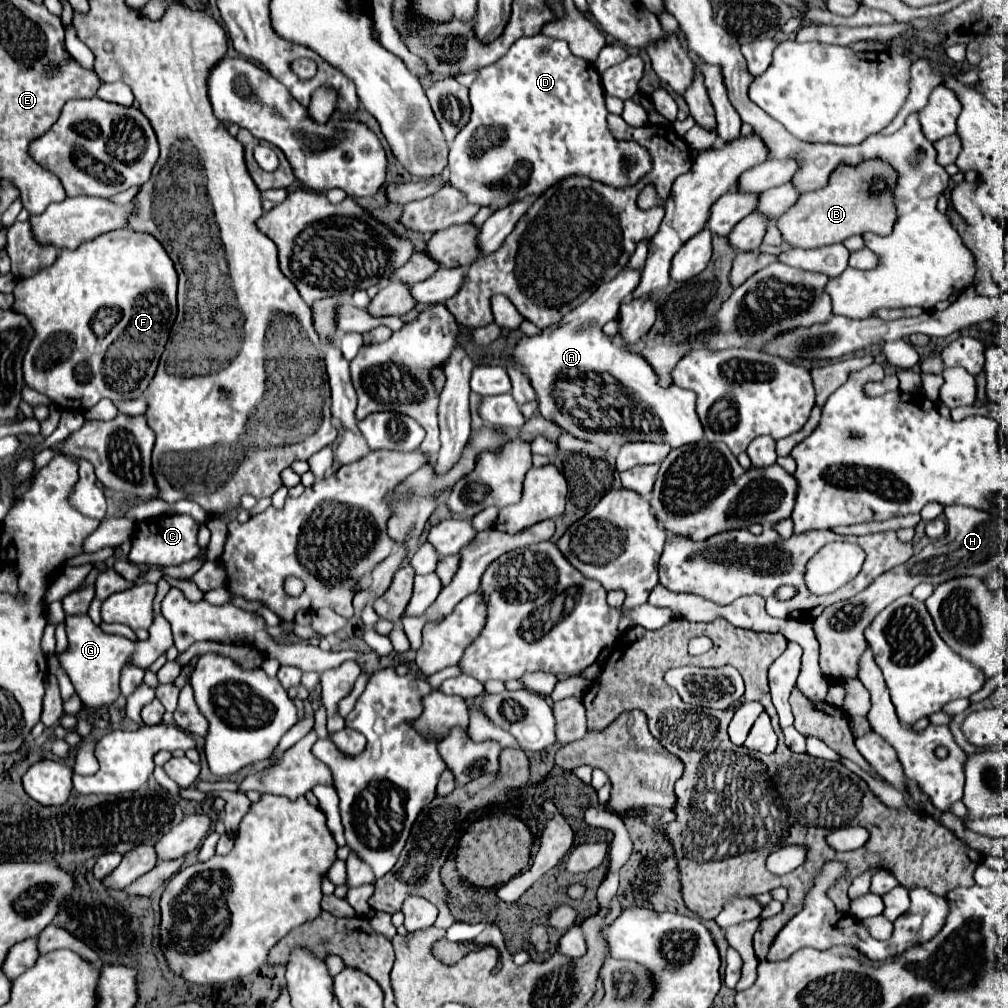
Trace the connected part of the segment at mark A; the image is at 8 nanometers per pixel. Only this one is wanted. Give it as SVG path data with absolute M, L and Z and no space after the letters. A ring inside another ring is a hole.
M622 270L614 280L602 284L586 302L576 306L576 310L568 312L558 324L544 328L536 336L524 336L520 344L512 352L512 362L528 376L532 388L538 394L538 408L544 418L550 418L552 422L558 422L568 434L594 442L602 450L606 450L610 444L626 444L626 442L638 442L638 440L650 440L650 442L670 442L672 448L698 442L702 440L702 424L696 414L696 398L692 390L682 390L678 386L670 386L670 390L662 390L658 386L658 378L654 378L654 370L650 370L650 364L636 352L630 352L628 348L614 346L610 338L602 332L602 326L618 316L618 308L622 300L626 300L634 286L638 286L638 274L640 270ZM574 410L582 410L584 414L610 414L612 424L616 424L616 430L600 428L600 430L588 430L578 424L578 418L574 416Z

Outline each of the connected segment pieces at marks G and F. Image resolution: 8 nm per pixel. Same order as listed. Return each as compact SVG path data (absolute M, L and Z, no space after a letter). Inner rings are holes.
M158 612L154 614L154 624L150 626L148 640L130 640L120 634L102 632L88 614L66 616L66 632L68 632L68 648L58 654L58 662L62 670L70 676L76 694L90 708L110 706L120 694L120 674L126 664L134 664L138 668L148 668L158 656L162 656L168 648L174 646L172 630L168 620ZM90 676L90 678L88 678Z
M118 228L84 242L78 250L62 250L50 268L40 270L32 278L22 278L14 288L14 310L26 314L36 330L34 342L30 342L24 356L26 384L48 396L60 408L78 412L90 410L102 398L110 398L112 402L140 398L158 368L176 318L176 286L178 274L174 262L164 246L146 232ZM104 306L118 306L122 310L122 320L106 336L96 336L92 318Z

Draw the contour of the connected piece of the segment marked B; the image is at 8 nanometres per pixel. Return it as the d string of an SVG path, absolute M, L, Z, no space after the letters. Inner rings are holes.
M862 162L862 166L838 166L838 170L834 170L834 174L830 176L828 186L824 186L822 190L802 194L796 200L796 204L790 206L776 220L776 228L782 234L782 242L794 248L820 248L820 246L842 242L852 234L864 234L866 230L874 234L890 234L896 214L890 198L890 186L882 178L882 172L894 172L894 170L890 170L890 166L886 166L884 162Z

